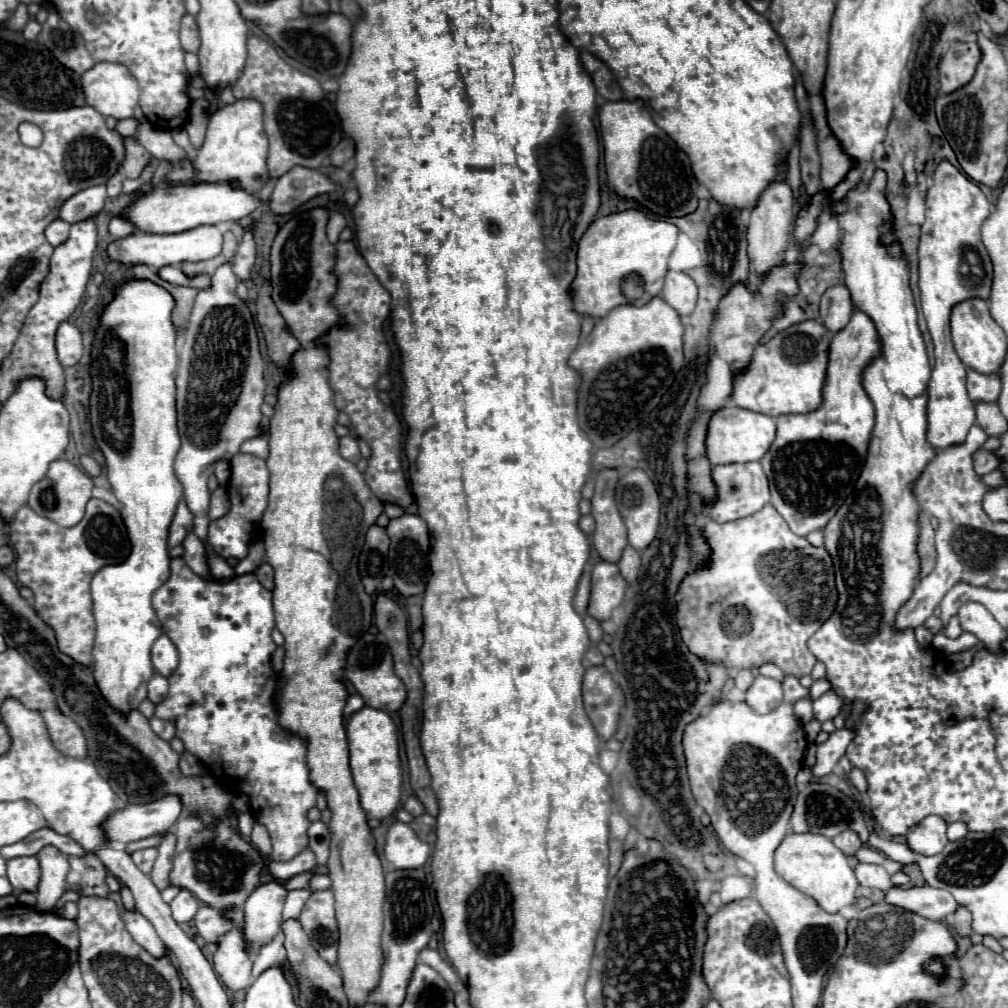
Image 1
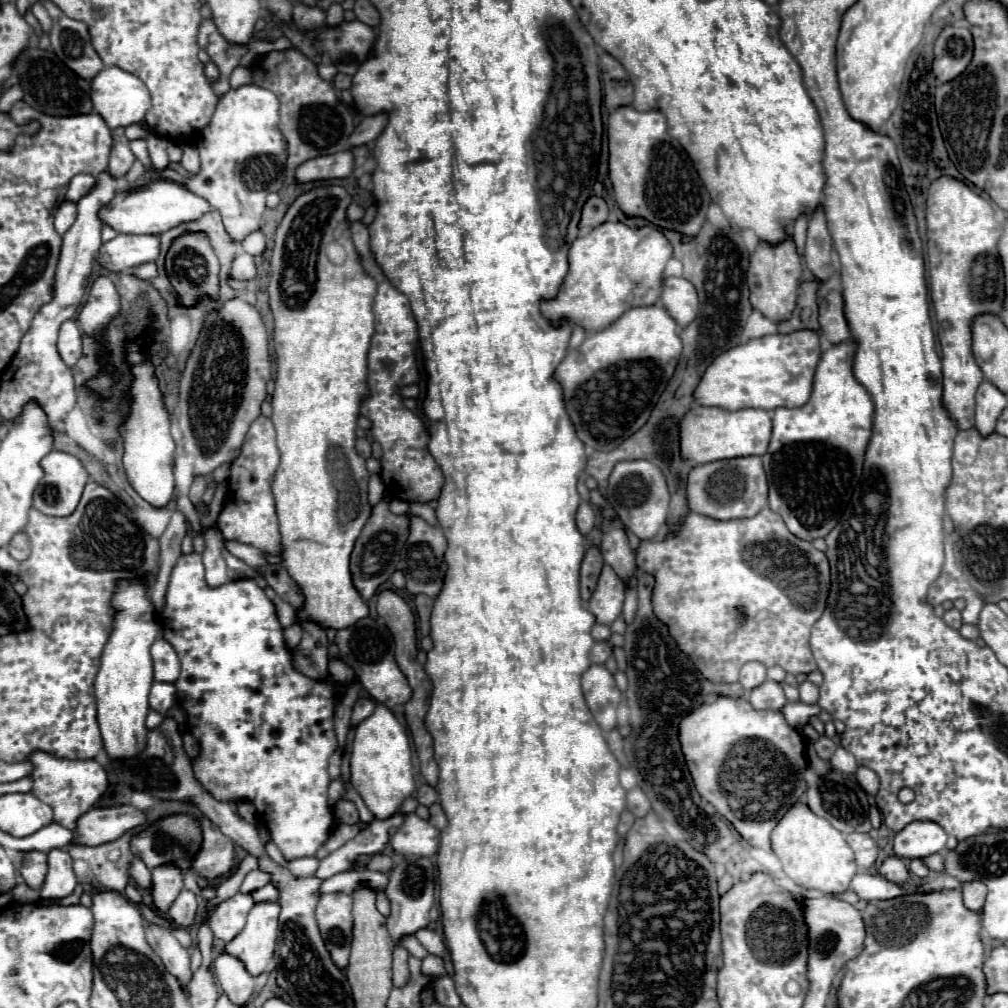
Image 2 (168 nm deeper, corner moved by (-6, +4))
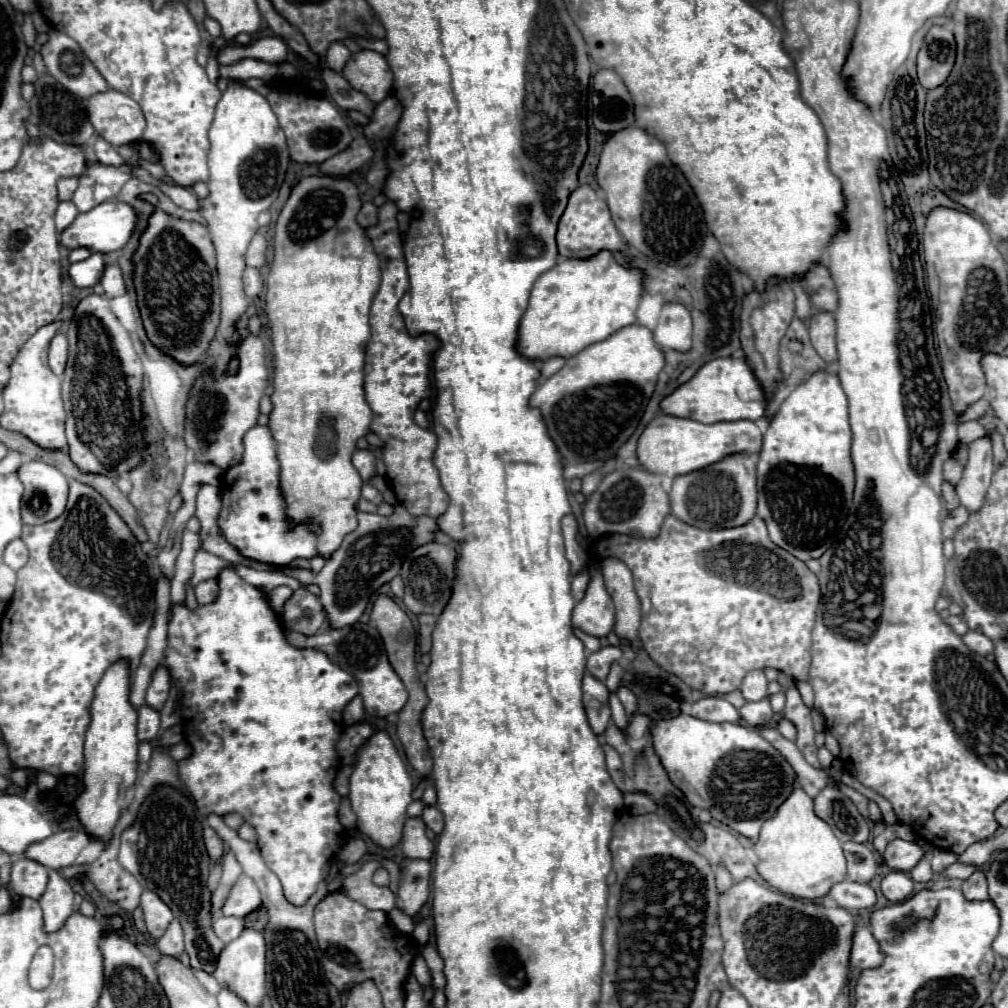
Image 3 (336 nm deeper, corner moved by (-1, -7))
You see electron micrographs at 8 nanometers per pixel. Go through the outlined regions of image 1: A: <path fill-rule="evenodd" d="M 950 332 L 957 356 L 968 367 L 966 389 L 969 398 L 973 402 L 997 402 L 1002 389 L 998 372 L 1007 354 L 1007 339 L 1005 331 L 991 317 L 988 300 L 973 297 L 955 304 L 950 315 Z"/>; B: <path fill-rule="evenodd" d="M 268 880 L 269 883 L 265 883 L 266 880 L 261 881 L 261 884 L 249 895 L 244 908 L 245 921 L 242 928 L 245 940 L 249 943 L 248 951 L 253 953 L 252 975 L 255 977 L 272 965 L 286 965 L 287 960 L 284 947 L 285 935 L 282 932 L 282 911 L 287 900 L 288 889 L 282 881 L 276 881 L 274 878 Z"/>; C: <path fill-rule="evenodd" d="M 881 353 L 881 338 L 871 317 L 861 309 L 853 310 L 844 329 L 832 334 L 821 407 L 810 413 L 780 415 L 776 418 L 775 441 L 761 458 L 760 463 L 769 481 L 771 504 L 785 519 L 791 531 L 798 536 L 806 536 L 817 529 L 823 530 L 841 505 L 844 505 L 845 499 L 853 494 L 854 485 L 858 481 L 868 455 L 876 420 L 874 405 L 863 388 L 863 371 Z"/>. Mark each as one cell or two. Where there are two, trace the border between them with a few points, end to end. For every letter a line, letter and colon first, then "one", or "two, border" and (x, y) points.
A: two, border (968, 369), (972, 368), (986, 373), (997, 372)
B: two, border (281, 930), (269, 942), (262, 944), (253, 953)
C: one

